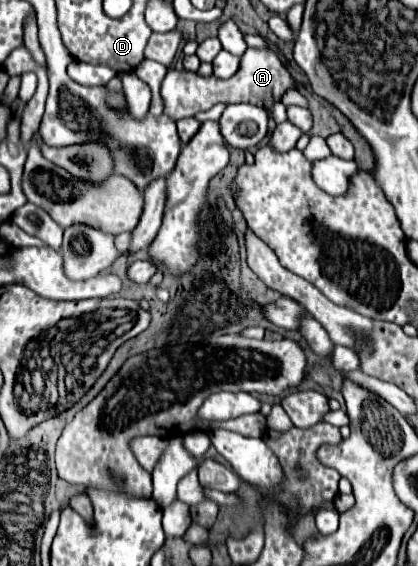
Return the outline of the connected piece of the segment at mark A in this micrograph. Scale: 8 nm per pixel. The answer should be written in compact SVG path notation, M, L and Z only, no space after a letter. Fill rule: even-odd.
M271 47L263 49L247 49L243 53L243 61L239 71L231 79L219 79L215 75L203 77L199 73L187 71L187 69L173 69L167 73L161 85L161 97L163 97L163 113L179 121L183 117L193 117L201 111L209 111L217 103L251 103L263 109L269 109L273 103L281 101L281 95L289 89L295 87L293 77L289 71L283 67L279 55Z

